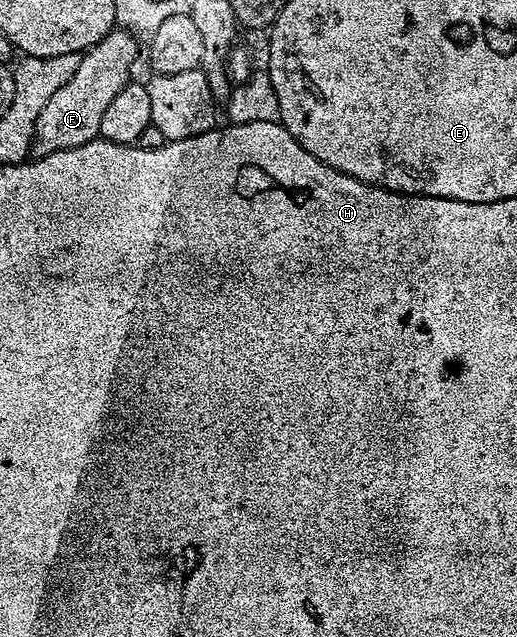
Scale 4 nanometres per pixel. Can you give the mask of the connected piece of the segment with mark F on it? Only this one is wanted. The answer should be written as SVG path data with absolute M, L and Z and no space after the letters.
M120 29L110 31L107 37L103 37L103 41L84 52L79 61L79 69L75 69L71 81L67 81L63 89L51 93L51 101L43 105L43 113L39 113L39 121L35 121L32 154L40 157L63 149L75 149L98 138L103 125L103 113L107 105L111 105L115 93L130 83L129 70L136 59L136 41Z

